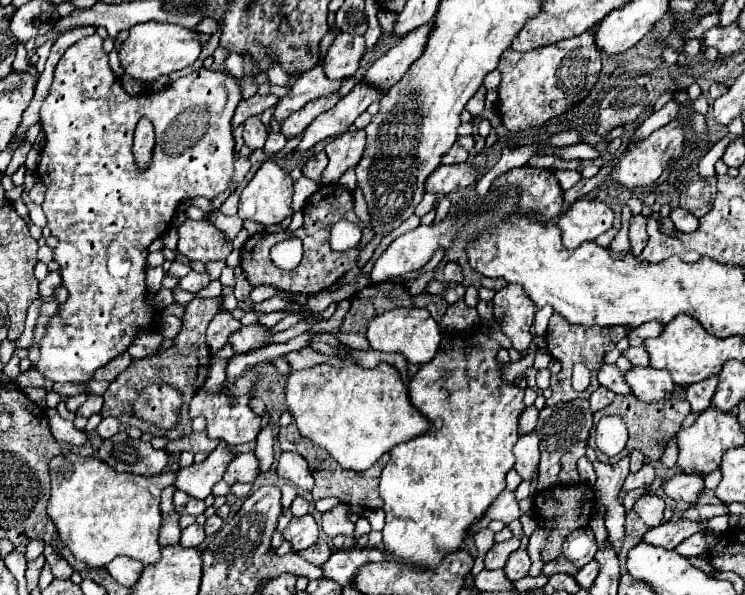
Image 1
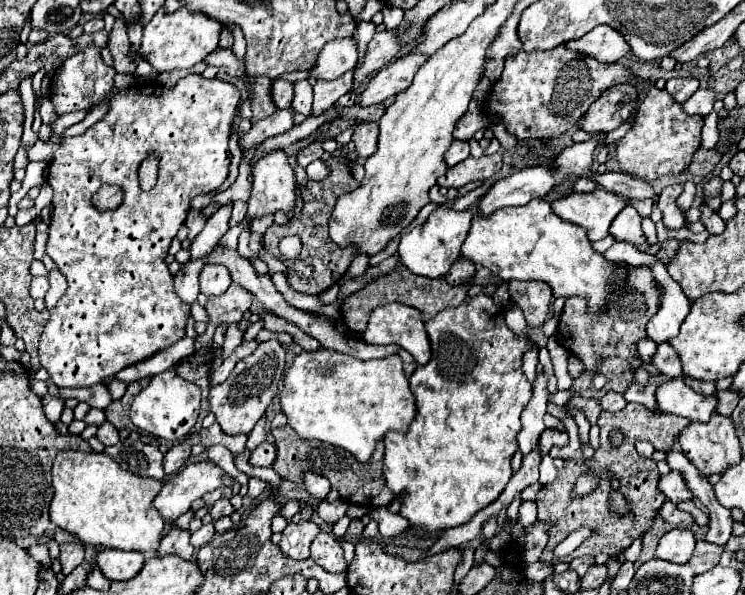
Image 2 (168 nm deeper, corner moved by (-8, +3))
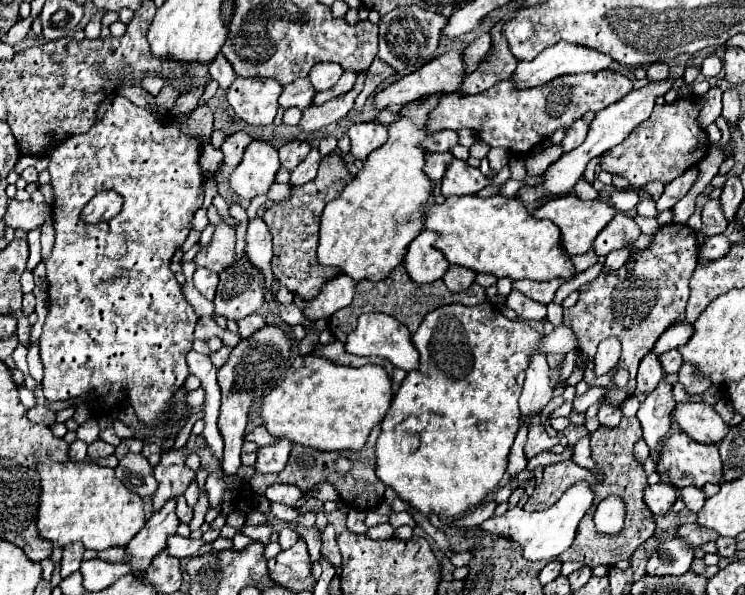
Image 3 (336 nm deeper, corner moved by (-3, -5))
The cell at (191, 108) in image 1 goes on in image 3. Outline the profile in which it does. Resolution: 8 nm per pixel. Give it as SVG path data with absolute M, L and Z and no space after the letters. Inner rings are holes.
M115 96L103 118L93 124L93 128L85 134L77 134L71 136L69 140L65 140L63 144L59 144L53 154L49 156L49 174L51 174L51 186L55 190L55 204L53 204L53 218L55 218L55 248L53 254L49 256L49 260L45 262L47 266L47 284L49 284L49 314L45 318L43 324L43 334L41 334L41 360L43 360L43 368L45 368L45 378L41 382L43 386L43 394L47 400L69 400L69 398L79 398L83 394L95 394L99 398L99 408L101 414L107 414L107 410L117 408L121 404L123 398L127 398L127 402L135 408L139 420L143 420L147 426L157 424L159 420L167 420L167 410L169 410L169 400L173 398L175 390L183 386L185 378L189 376L187 370L187 362L185 356L193 346L193 332L195 332L195 324L197 324L197 316L193 312L193 306L185 300L181 284L177 282L175 274L169 270L171 258L173 254L181 248L181 244L187 240L189 230L191 230L191 220L193 214L197 212L197 208L201 208L203 204L203 190L201 190L201 170L199 170L199 156L201 156L201 142L193 136L185 136L179 132L179 124L185 122L187 116L181 118L167 118L161 124L157 122L157 118L153 118L153 114L141 106L135 106L133 102L129 102L123 96ZM103 190L115 190L117 194L123 196L123 212L119 212L115 218L111 218L109 222L99 222L99 224L87 224L79 218L83 206L97 194Z

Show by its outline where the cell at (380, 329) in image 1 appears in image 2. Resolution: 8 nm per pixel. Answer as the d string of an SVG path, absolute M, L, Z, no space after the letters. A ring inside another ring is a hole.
M392 302L392 304L386 304L386 306L378 306L372 312L368 328L362 334L362 340L368 342L368 344L398 344L404 350L408 350L418 364L426 364L430 360L430 338L426 336L420 312L410 308L410 306L398 304L398 302Z

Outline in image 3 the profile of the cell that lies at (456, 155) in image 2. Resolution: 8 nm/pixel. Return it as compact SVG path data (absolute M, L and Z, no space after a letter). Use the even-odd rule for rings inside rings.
M435 152L425 154L425 174L431 178L431 182L439 182L447 170L447 164L453 160L451 152Z

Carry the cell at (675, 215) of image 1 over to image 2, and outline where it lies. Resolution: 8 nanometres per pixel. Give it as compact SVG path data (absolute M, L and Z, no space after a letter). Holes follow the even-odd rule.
M700 204L700 222L710 234L720 234L724 230L724 220L708 208L708 204Z

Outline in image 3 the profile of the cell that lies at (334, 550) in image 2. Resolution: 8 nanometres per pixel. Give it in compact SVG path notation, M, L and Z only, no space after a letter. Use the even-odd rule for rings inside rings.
M315 526L307 528L307 530L301 532L301 538L307 544L307 552L311 556L311 562L319 560L321 558L321 552L319 552L321 550L321 534L319 534L319 530Z

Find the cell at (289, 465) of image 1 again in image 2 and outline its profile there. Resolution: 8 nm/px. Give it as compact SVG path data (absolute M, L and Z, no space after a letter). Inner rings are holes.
M302 472L302 484L316 500L324 500L326 494L330 492L330 482L324 476L318 476L314 472Z

